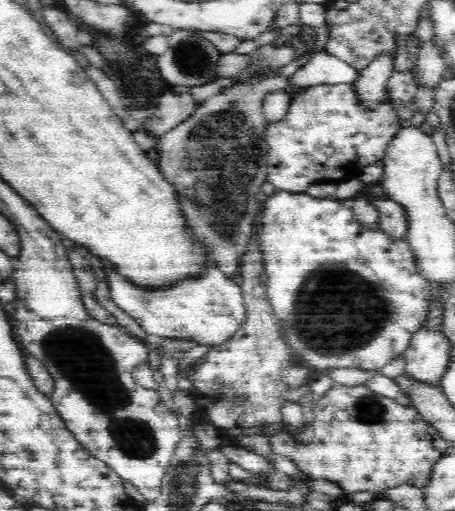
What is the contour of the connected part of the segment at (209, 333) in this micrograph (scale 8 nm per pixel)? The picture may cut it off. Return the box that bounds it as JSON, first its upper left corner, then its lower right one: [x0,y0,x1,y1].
[103,261,247,348]

